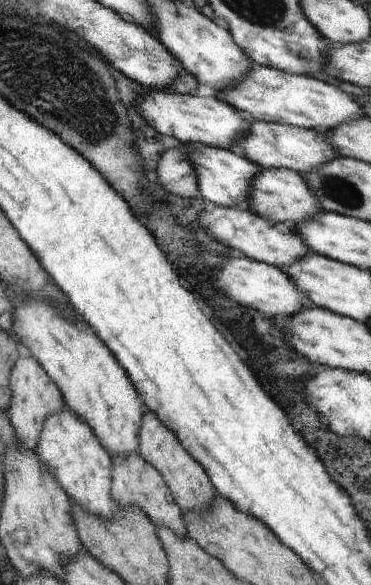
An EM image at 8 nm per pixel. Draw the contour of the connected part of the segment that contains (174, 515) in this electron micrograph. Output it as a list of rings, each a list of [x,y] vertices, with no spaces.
[[[140,454],[111,456],[111,459],[111,497],[117,502],[119,509],[127,506],[139,506],[155,526],[163,525],[163,527],[171,529],[173,533],[181,535],[181,539],[188,537],[183,517],[181,517],[183,512],[177,506],[159,471],[145,461]]]

